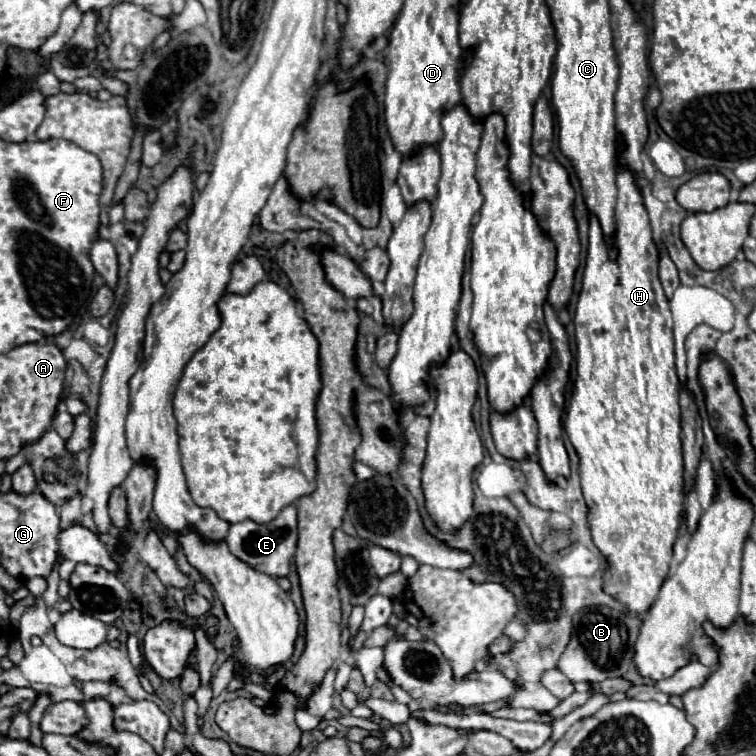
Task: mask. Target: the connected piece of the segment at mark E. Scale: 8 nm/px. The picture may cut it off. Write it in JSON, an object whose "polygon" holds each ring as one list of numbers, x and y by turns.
{"polygon":[[295,506,283,508,279,516,269,524,257,524,253,520,243,520,233,524,227,534,227,546,233,556,249,564,253,570,263,572,271,578,287,576,297,548,297,508]]}

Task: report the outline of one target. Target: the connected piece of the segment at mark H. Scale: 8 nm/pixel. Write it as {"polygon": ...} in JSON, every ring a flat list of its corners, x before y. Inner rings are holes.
{"polygon":[[623,168,617,170,617,188,617,260,607,256,597,218,591,216,589,220,589,250,583,272,583,290,573,320,577,338,577,380,567,410,565,432,579,456,581,490,587,504,591,538,607,560,603,590,619,600,631,614,643,614,653,604,669,572,685,502,679,410,681,382,675,378,673,318,657,276,659,250,653,240,643,196,633,184,631,172]]}

